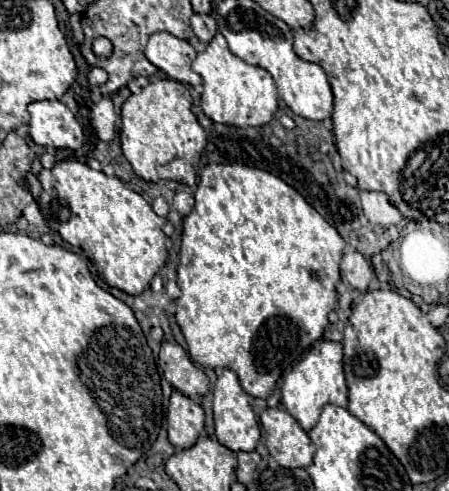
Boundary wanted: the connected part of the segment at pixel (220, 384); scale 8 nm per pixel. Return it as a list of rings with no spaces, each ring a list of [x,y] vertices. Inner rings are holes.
[[[222,369],[214,385],[214,423],[216,439],[232,451],[254,451],[260,441],[260,423],[248,403],[248,393],[240,387],[238,375],[230,369]]]

